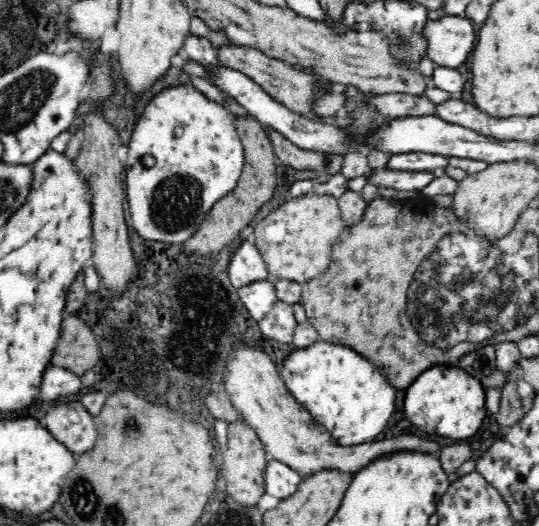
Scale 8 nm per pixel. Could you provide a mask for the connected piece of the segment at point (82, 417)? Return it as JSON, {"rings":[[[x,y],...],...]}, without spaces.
{"rings":[[[79,400],[46,405],[46,408],[42,408],[39,421],[74,454],[90,450],[96,442],[93,416],[88,414]]]}

